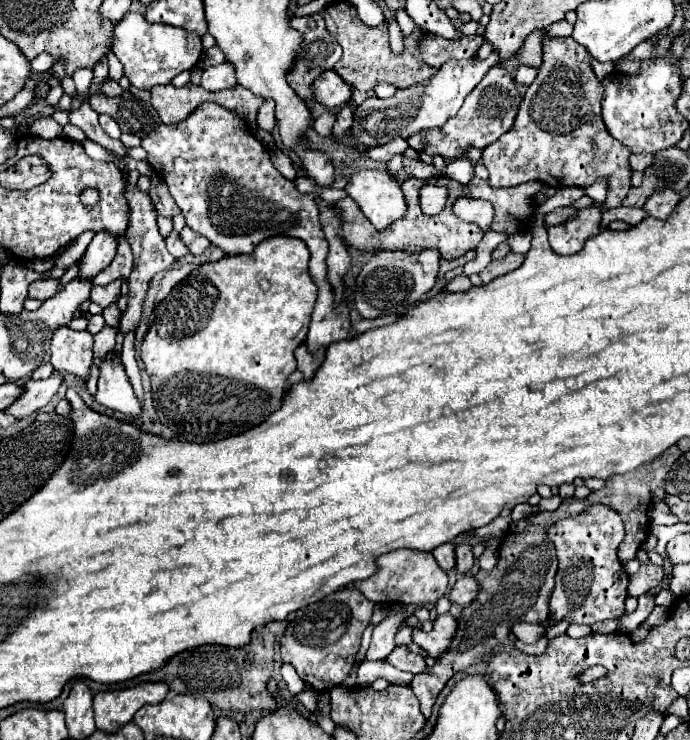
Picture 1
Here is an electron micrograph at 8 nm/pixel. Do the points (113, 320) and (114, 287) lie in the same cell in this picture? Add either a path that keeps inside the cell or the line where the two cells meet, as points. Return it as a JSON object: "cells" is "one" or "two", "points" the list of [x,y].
{"cells":"two","points":[[103,309],[107,308],[109,305],[117,301]]}

